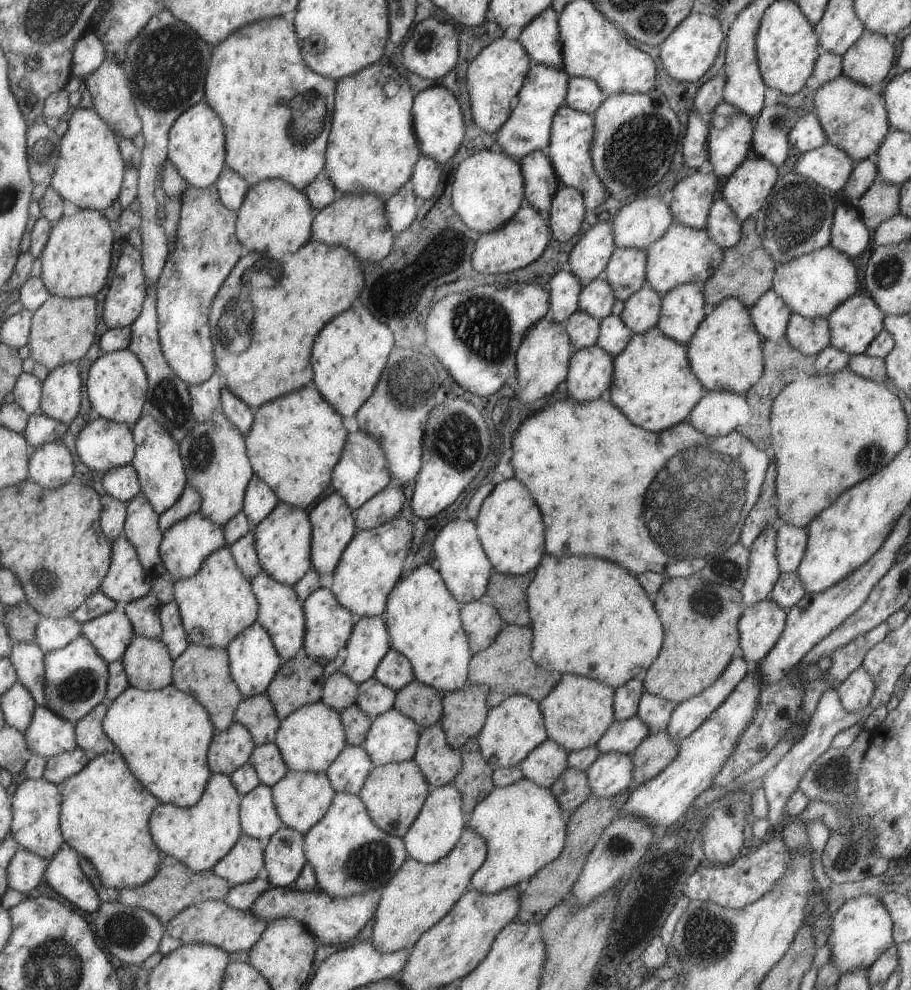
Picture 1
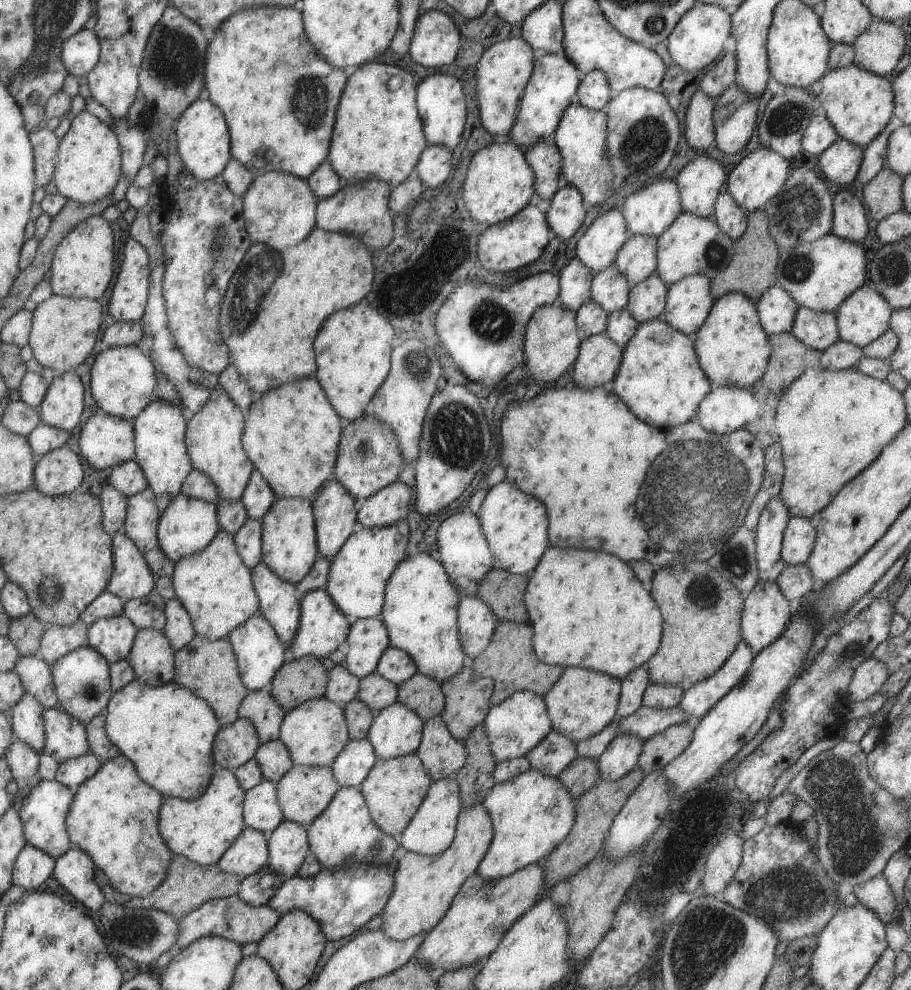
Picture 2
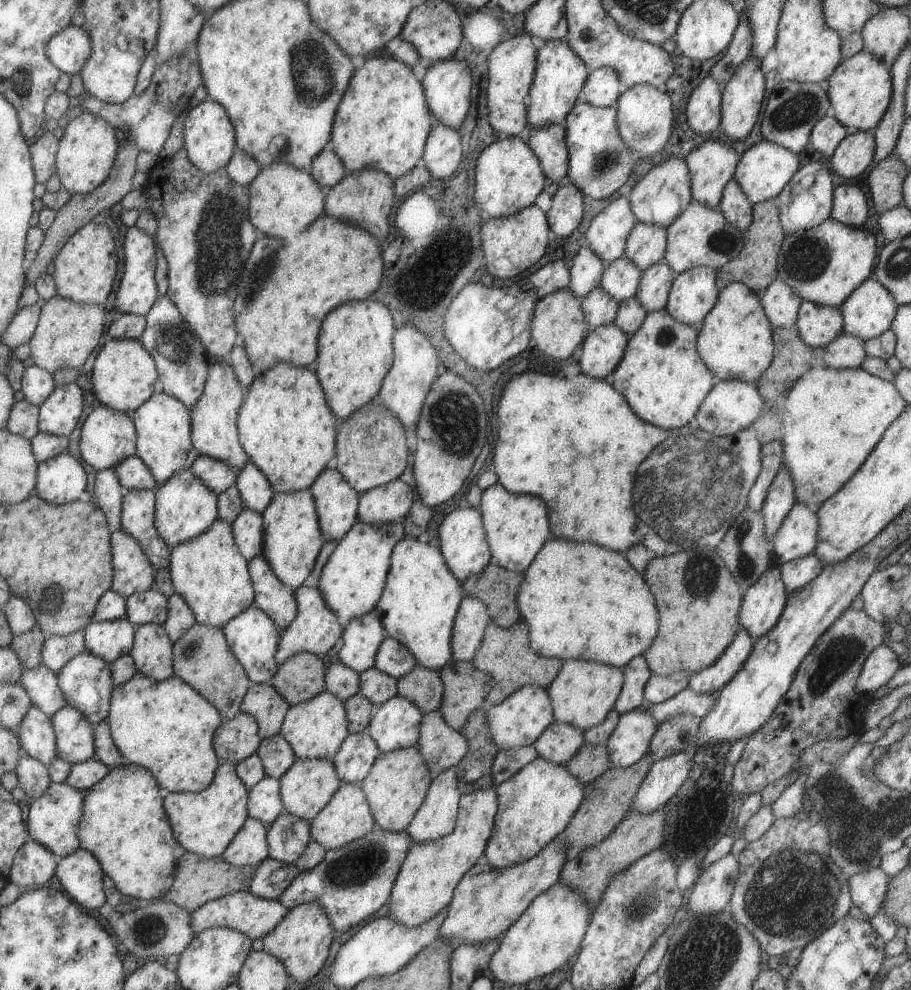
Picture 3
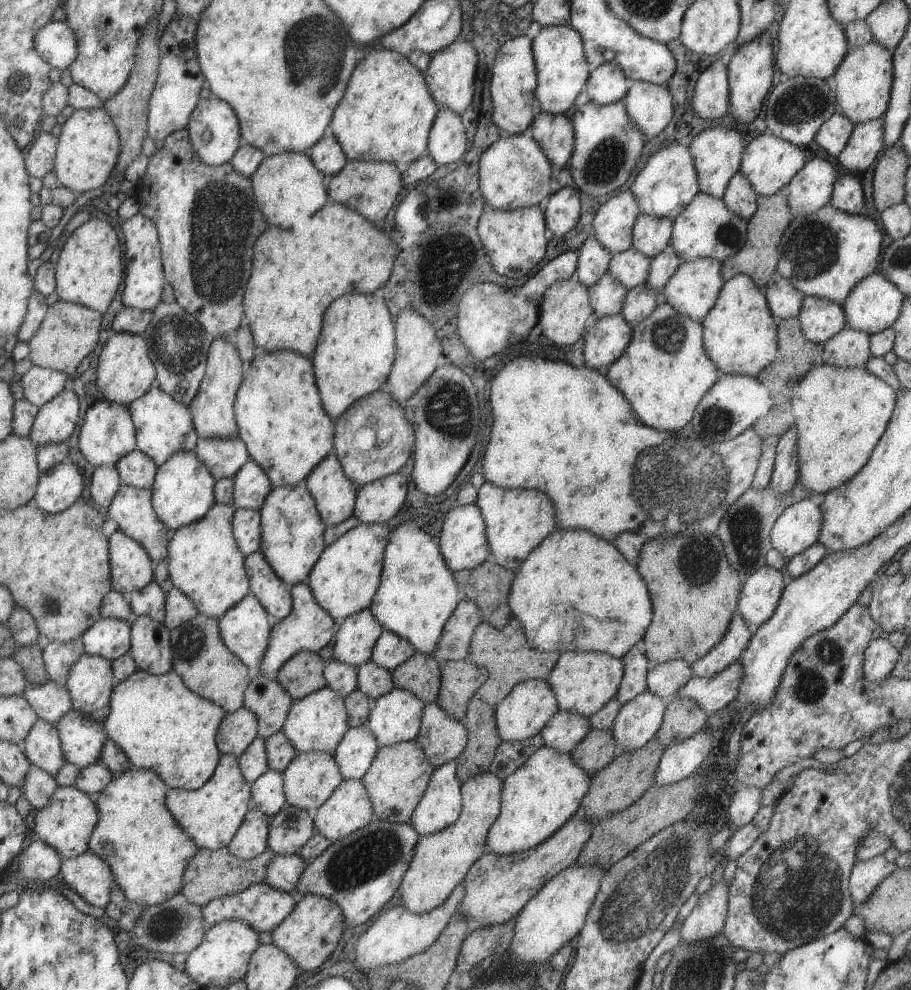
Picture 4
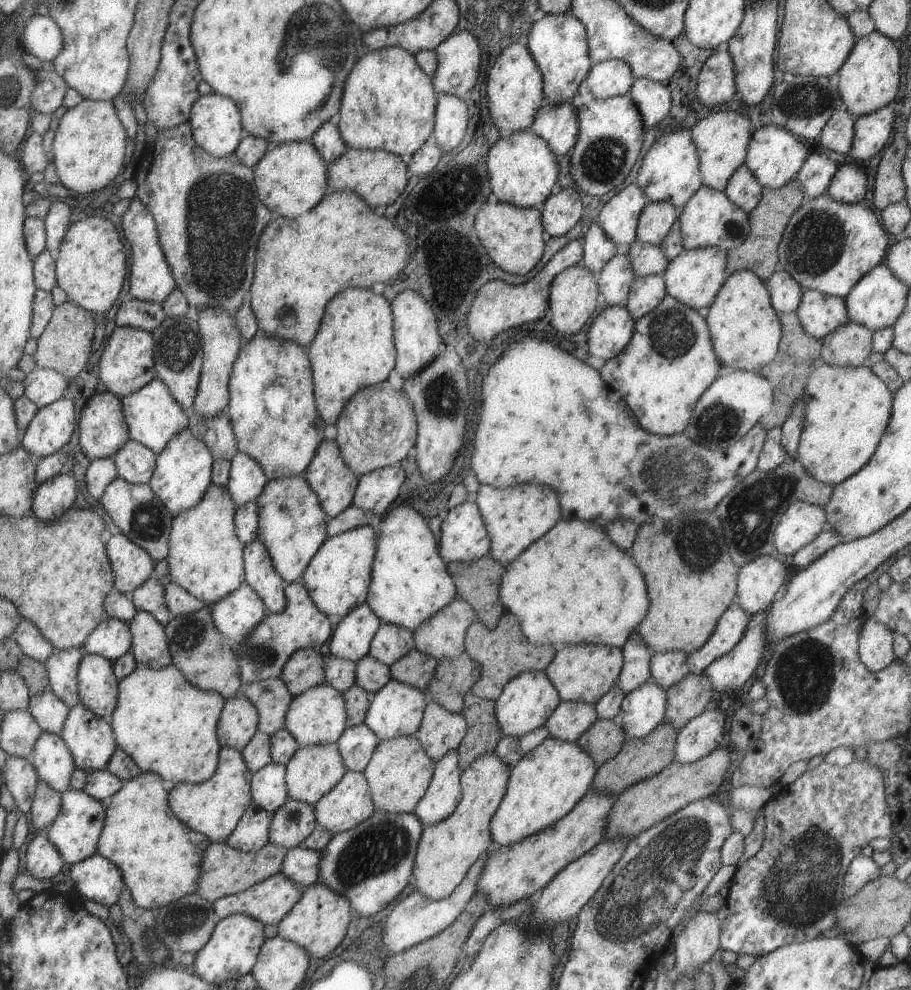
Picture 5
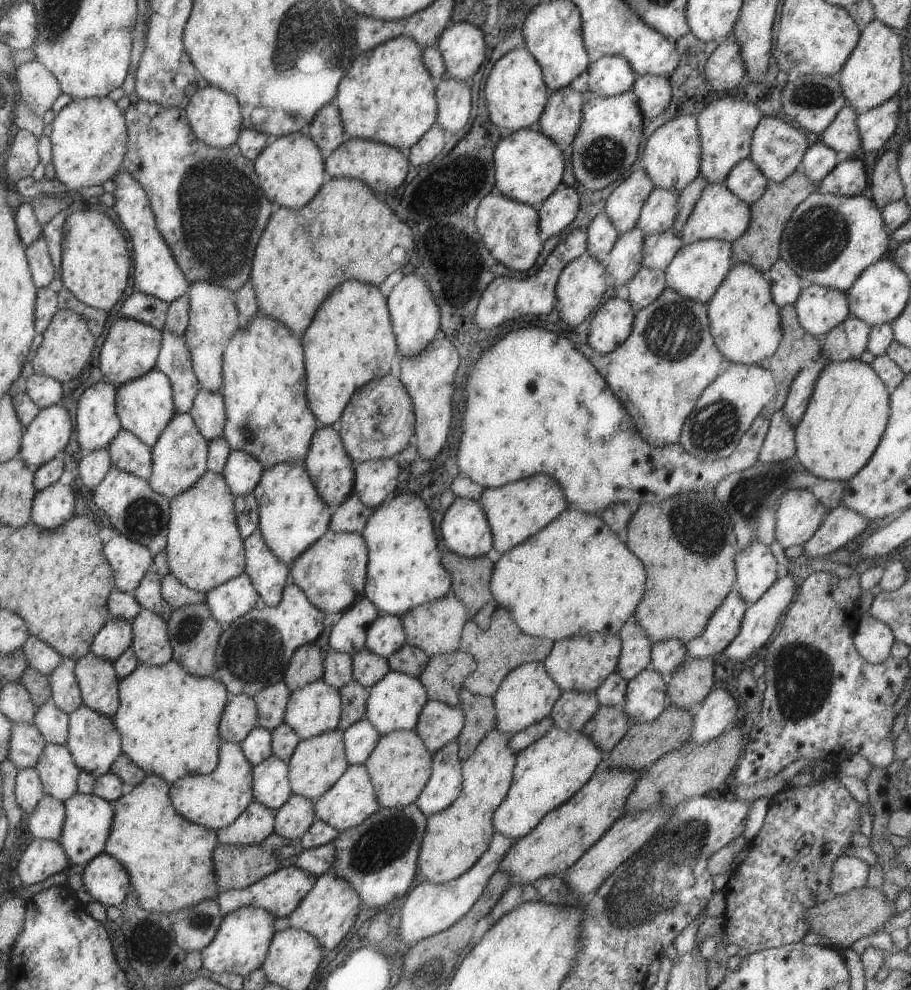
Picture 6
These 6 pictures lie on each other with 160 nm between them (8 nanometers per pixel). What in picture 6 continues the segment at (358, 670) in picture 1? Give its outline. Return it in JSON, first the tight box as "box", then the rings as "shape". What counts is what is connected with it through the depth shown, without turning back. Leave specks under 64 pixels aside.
{"box":[329,598,378,657],"shape":[[[365,598],[357,600],[347,610],[343,610],[341,618],[333,624],[329,632],[329,648],[351,657],[359,653],[365,646],[369,626],[378,615],[377,608],[371,602]]]}

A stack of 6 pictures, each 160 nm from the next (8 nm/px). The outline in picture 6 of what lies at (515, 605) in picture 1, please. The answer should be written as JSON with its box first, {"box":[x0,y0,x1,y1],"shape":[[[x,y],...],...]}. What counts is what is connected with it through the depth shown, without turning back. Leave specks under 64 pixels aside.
{"box":[440,551,497,630],"shape":[[[443,551],[440,562],[443,569],[450,575],[451,594],[466,607],[468,619],[473,620],[481,630],[487,630],[491,622],[491,614],[497,608],[489,591],[494,563],[490,562],[485,555],[477,558],[465,558],[449,551]]]}

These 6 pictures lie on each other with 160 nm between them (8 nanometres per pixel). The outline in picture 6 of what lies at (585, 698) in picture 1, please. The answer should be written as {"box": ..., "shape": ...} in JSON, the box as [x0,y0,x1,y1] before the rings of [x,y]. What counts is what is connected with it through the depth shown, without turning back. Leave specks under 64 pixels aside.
{"box":[543,634,621,692],"shape":[[[585,634],[553,642],[543,662],[545,671],[561,692],[595,692],[611,672],[615,672],[621,642],[611,634]]]}

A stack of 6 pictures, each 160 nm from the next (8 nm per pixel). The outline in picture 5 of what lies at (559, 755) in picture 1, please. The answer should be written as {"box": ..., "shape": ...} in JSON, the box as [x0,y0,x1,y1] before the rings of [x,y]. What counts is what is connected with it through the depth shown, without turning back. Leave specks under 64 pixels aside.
{"box":[545,700,598,743],"shape":[[[582,700],[579,702],[560,701],[547,718],[545,728],[549,737],[561,742],[575,743],[595,720],[598,718],[593,705],[585,704]]]}

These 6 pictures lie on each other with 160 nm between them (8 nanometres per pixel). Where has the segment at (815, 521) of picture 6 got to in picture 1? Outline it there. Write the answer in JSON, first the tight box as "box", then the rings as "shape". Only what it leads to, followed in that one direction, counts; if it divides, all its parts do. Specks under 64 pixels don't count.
{"box":[776,522,808,573],"shape":[[[779,522],[776,526],[776,559],[781,573],[796,572],[803,558],[808,532],[803,527]]]}

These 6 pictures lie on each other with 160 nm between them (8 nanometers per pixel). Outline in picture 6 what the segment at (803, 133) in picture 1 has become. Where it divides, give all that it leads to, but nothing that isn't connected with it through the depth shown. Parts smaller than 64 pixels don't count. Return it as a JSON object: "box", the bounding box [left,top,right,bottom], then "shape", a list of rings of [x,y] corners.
{"box":[821,104,860,156],"shape":[[[846,104],[821,134],[821,143],[840,156],[853,156],[860,149],[856,126],[857,114]]]}

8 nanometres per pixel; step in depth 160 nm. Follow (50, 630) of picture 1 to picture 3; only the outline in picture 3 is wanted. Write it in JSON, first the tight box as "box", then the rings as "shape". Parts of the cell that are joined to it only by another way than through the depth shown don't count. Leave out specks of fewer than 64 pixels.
{"box":[42,631,85,674],"shape":[[[83,631],[65,636],[47,635],[42,642],[42,664],[57,674],[66,662],[85,650]]]}

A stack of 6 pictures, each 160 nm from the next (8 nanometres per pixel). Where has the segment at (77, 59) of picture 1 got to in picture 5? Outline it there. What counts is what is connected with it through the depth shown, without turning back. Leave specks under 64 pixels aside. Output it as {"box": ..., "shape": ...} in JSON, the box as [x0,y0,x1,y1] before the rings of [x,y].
{"box":[19,15,63,62],"shape":[[[35,15],[25,20],[19,34],[19,42],[24,53],[41,61],[52,62],[63,48],[61,30],[55,20],[47,16]]]}

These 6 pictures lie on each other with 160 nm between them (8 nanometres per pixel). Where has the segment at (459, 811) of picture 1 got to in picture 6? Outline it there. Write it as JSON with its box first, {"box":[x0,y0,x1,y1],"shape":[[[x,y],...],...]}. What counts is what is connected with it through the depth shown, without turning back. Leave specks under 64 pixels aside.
{"box":[415,741,462,816],"shape":[[[455,741],[432,754],[430,778],[415,800],[423,816],[437,814],[455,801],[462,788],[461,764]]]}

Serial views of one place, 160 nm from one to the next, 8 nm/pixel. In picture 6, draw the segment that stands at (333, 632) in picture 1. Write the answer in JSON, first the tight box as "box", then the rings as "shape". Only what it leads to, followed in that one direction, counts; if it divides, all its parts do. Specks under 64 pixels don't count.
{"box":[213,582,323,698],"shape":[[[287,582],[277,606],[262,604],[251,608],[247,614],[239,616],[231,624],[222,627],[223,633],[217,640],[217,648],[215,648],[215,670],[217,672],[213,674],[213,678],[223,682],[229,695],[243,694],[252,698],[255,692],[281,681],[290,657],[299,646],[315,643],[323,630],[323,618],[323,612],[311,606],[305,594],[294,583]]]}

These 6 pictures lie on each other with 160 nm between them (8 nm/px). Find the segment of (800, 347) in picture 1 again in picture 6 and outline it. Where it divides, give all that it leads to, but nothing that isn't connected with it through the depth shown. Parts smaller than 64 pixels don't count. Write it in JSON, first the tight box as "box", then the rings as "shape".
{"box":[793,284,850,337],"shape":[[[804,284],[793,306],[799,326],[813,337],[824,336],[850,315],[845,293],[815,284]]]}

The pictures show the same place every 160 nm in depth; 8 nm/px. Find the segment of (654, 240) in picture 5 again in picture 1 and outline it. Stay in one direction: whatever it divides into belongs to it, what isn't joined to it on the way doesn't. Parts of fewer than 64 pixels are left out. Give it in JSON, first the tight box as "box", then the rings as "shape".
{"box":[603,247,646,302],"shape":[[[615,247],[604,268],[603,277],[611,286],[615,298],[625,302],[646,281],[645,271],[646,251]]]}

